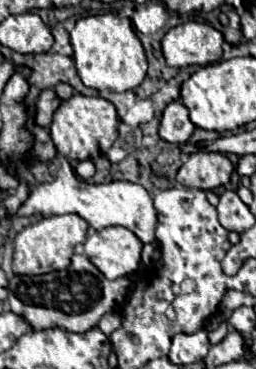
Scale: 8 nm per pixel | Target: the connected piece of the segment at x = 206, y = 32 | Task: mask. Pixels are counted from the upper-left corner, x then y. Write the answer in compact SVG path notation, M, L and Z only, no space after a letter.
M181 23L169 29L161 41L163 55L171 67L209 65L221 59L223 35L207 23Z

